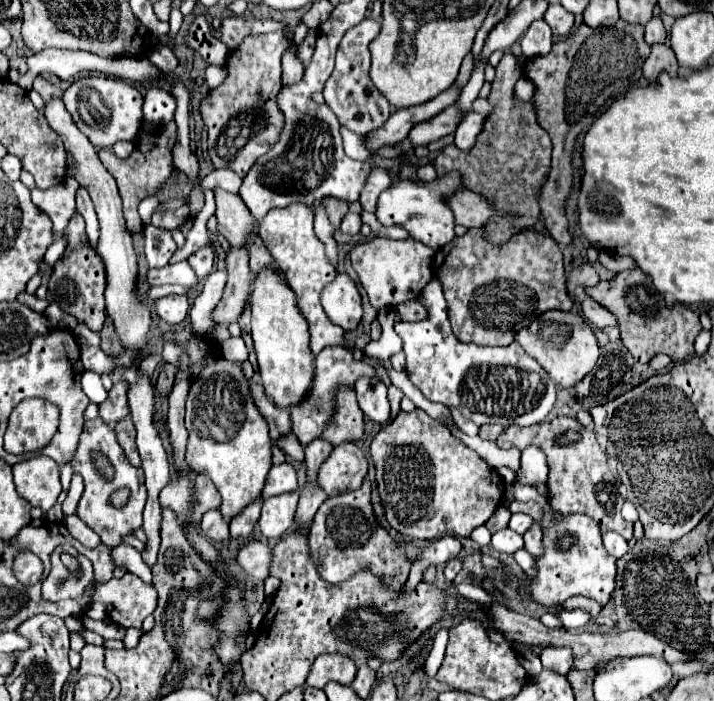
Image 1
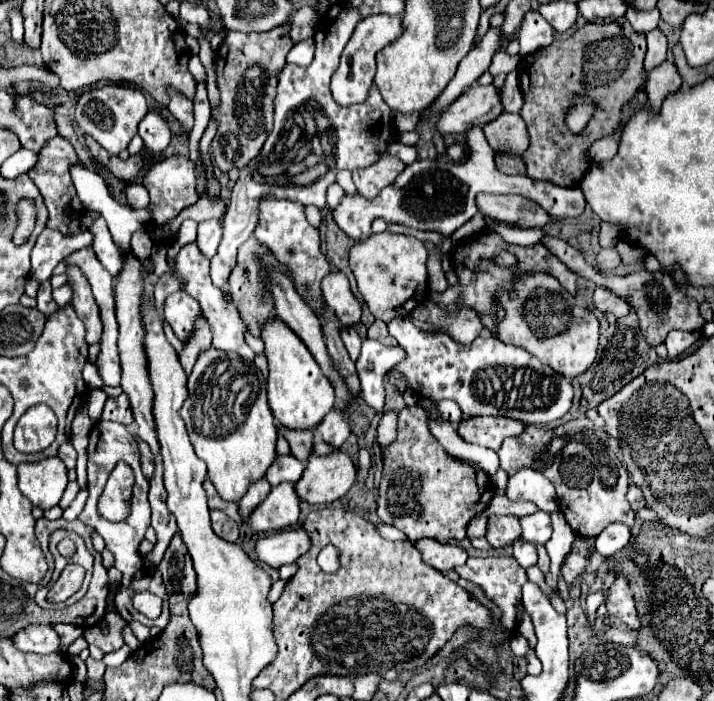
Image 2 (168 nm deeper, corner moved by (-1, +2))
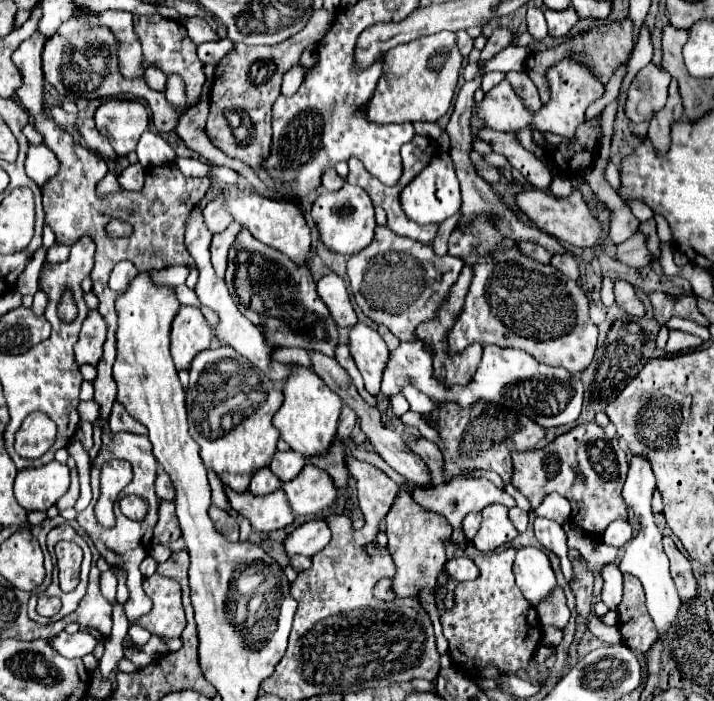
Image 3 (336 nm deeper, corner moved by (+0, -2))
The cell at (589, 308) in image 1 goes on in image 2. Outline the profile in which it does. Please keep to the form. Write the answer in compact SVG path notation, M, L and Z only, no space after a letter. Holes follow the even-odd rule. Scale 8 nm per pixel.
M598 287L594 291L594 305L602 313L614 313L616 317L624 317L630 311L628 301L624 301L622 297L616 297L616 293L612 293L610 289L604 289L604 287Z

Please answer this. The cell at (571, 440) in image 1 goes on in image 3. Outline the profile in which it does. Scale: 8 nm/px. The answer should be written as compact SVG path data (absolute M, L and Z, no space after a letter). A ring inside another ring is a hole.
M597 423L577 425L555 437L555 441L543 449L513 451L511 457L515 467L511 483L529 499L533 509L545 495L557 491L571 503L569 521L595 537L603 535L609 523L627 519L627 505L621 497L621 487L629 465L623 455L615 453L615 447L605 439L605 433Z

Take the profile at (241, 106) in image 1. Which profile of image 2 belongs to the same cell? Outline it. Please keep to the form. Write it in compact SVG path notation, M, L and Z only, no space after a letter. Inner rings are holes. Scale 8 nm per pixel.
M284 25L284 27L276 27L276 29L268 31L268 33L240 33L240 31L232 31L232 33L226 35L226 39L222 41L222 45L218 47L214 65L216 65L216 87L218 87L218 93L220 93L220 105L212 109L212 119L218 123L218 133L214 135L214 141L212 141L212 155L214 155L216 165L224 173L230 171L232 167L238 167L238 169L246 167L260 153L260 149L262 149L268 133L272 131L272 113L274 113L272 101L276 97L276 75L284 67L286 53L292 49L292 45L294 43L290 39L290 25ZM252 65L262 67L264 73L260 73L256 85L254 83L244 85L244 81L246 81L246 69L252 67ZM244 95L252 95L252 107L248 107L248 109L246 109Z

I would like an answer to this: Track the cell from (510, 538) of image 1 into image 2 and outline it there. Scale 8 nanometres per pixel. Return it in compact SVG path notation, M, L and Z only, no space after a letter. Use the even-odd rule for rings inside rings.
M518 539L514 545L512 545L512 555L514 559L518 561L518 565L522 569L528 569L532 565L536 565L538 561L538 553L536 553L536 545L524 541L524 539Z

